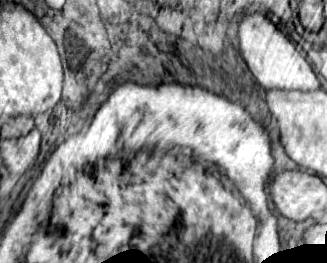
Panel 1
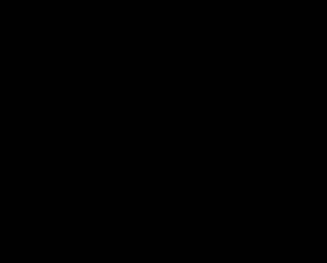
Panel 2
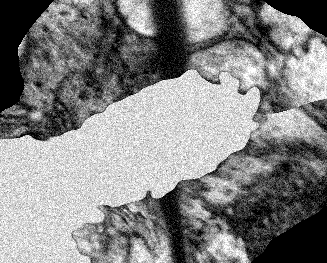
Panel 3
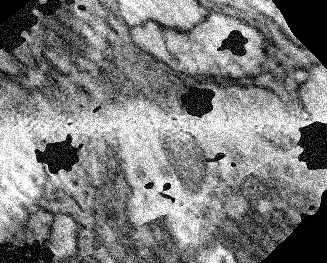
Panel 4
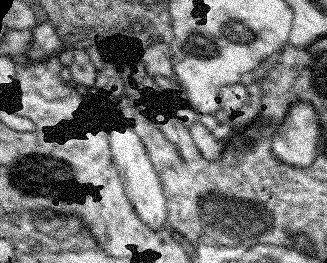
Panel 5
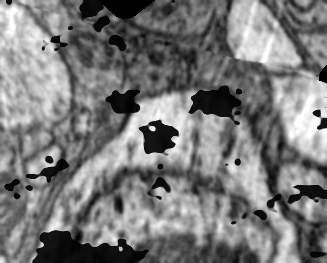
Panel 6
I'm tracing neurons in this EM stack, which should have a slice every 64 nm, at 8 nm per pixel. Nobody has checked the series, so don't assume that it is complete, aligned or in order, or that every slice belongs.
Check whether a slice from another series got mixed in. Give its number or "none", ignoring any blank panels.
5

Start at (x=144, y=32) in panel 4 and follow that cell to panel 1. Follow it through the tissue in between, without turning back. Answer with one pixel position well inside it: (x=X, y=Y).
(x=318, y=133)

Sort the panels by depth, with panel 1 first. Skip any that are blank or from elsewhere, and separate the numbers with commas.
1, 6, 3, 4

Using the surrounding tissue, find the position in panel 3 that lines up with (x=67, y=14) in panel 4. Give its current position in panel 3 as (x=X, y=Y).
(x=69, y=36)

